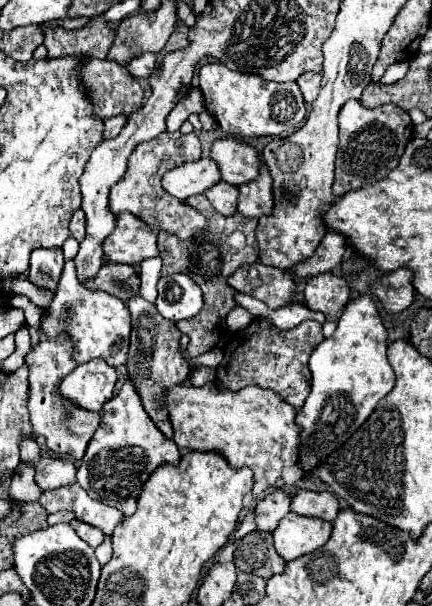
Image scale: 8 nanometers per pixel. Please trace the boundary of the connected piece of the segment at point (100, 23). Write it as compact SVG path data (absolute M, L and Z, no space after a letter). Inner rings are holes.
M94 16L92 26L80 30L46 30L44 44L48 46L48 58L84 54L90 58L106 58L110 44L114 42L114 30L104 22L104 18Z

